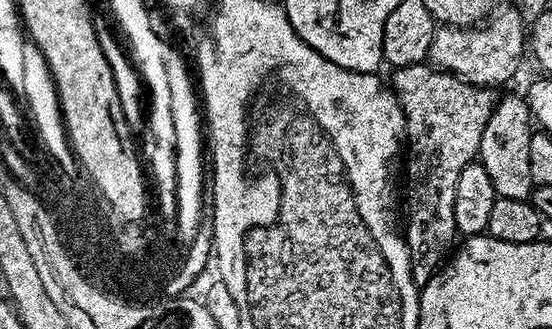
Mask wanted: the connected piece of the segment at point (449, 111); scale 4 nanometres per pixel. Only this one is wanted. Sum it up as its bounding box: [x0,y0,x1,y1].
[390,63,494,289]

